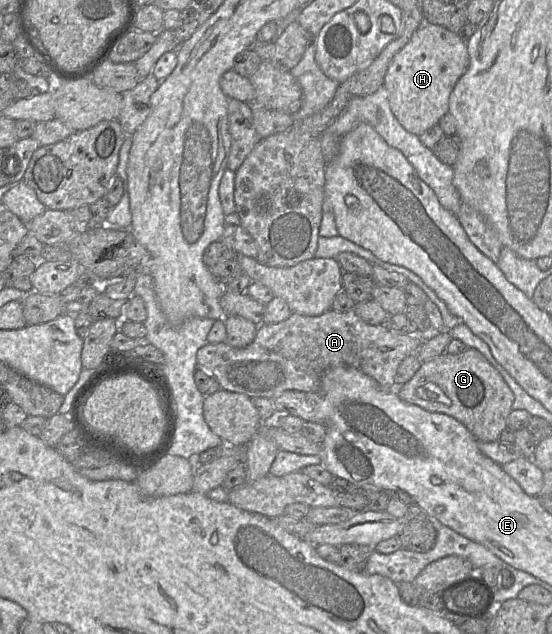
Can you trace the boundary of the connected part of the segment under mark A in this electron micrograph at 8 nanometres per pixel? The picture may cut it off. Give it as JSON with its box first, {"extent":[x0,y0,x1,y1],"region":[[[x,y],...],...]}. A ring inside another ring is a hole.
{"extent":[196,309,428,399],"region":[[[332,309],[319,316],[304,316],[292,313],[287,319],[276,324],[260,324],[254,340],[244,348],[236,348],[226,342],[207,343],[196,354],[197,367],[212,375],[221,389],[241,393],[249,398],[273,399],[284,391],[315,392],[320,389],[323,375],[338,366],[349,366],[373,378],[381,387],[394,388],[395,375],[400,363],[417,353],[428,335],[420,332],[400,334],[385,325],[365,323],[353,311],[338,312]]]}

